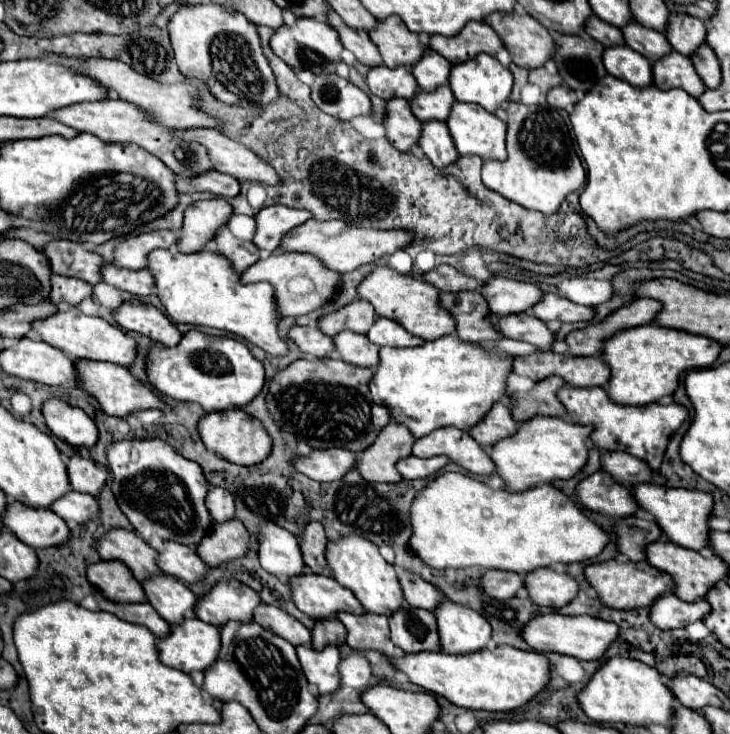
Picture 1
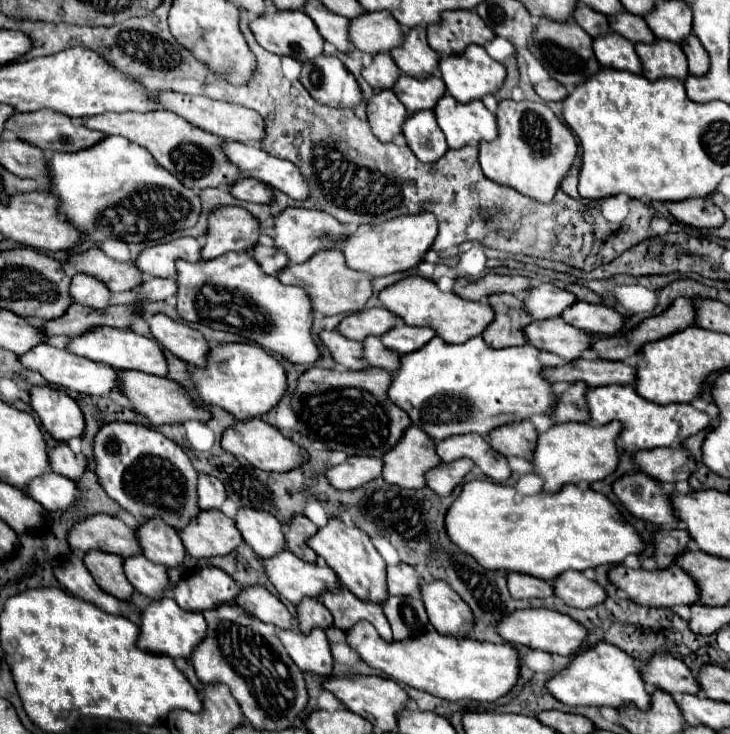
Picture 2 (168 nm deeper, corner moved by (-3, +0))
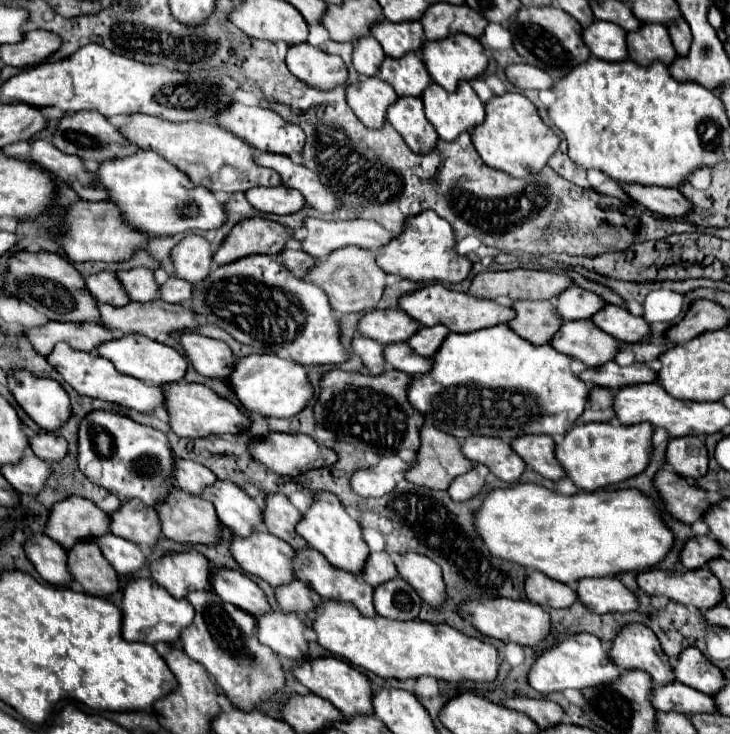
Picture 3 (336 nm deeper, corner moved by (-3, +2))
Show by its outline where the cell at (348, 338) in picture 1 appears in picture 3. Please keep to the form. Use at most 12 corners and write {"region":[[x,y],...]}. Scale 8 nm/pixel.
{"region":[[406,343],[384,347],[390,367],[408,375],[430,371],[430,359],[416,355]]}

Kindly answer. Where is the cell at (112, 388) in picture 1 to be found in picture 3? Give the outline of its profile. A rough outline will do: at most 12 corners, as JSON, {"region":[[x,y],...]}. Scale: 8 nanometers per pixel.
{"region":[[162,385],[180,437],[236,435],[248,425],[206,385]]}

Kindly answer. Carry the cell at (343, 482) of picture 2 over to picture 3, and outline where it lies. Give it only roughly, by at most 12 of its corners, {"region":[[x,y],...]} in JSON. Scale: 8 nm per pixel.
{"region":[[400,449],[399,457],[382,457],[378,465],[356,471],[350,489],[362,497],[380,497],[416,452]]}

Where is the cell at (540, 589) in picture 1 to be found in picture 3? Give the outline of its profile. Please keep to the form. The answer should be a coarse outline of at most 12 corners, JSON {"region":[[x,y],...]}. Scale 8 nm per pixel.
{"region":[[616,577],[580,579],[594,613],[624,613],[636,597]]}

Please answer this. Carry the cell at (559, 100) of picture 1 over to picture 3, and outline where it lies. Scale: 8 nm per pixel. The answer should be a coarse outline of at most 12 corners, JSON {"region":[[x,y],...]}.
{"region":[[528,63],[510,65],[506,77],[522,91],[552,89],[554,79]]}

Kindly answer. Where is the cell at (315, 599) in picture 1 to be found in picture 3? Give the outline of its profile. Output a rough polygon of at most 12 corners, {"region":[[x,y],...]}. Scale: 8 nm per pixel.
{"region":[[268,531],[234,535],[242,571],[282,587],[296,579],[296,551]]}

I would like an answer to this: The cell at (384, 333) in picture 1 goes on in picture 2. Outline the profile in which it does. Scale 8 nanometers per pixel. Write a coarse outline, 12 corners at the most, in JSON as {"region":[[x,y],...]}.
{"region":[[398,325],[382,343],[402,355],[422,349],[436,335],[430,327]]}

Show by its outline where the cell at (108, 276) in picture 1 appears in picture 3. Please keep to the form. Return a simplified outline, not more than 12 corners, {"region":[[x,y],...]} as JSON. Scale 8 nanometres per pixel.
{"region":[[170,277],[160,285],[160,297],[168,303],[190,299],[192,283]]}

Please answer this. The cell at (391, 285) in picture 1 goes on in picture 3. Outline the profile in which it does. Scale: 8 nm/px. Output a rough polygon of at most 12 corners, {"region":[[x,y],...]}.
{"region":[[426,285],[398,299],[420,325],[472,333],[514,317],[490,299]]}

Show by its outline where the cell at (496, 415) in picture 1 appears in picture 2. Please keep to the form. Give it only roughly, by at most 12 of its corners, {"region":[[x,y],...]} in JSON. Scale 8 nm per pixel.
{"region":[[532,421],[494,429],[490,445],[532,463],[538,433]]}

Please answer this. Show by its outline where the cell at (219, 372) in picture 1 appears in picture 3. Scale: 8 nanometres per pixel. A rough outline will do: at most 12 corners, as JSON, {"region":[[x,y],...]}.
{"region":[[274,353],[238,359],[246,411],[294,417],[312,397],[304,367]]}

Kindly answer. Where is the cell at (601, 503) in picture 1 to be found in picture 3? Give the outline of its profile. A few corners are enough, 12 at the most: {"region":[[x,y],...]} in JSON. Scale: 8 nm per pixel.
{"region":[[660,469],[654,487],[666,513],[686,525],[710,505],[706,491]]}

